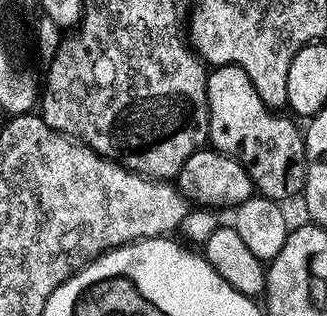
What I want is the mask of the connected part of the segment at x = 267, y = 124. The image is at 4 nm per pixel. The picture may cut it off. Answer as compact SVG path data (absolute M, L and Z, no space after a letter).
M242 68L209 70L208 112L208 143L223 155L239 159L246 173L250 173L253 188L263 198L285 201L303 192L308 168L304 131L296 128L295 118L274 113L273 108L266 106Z

